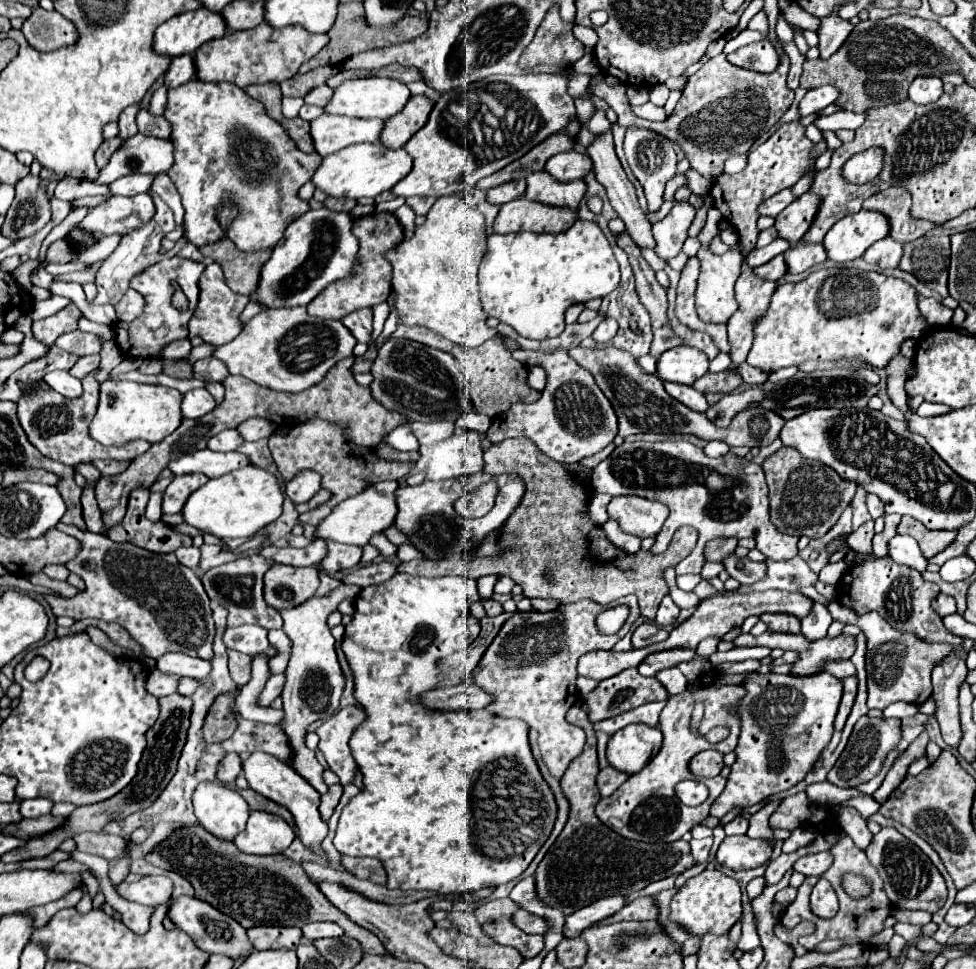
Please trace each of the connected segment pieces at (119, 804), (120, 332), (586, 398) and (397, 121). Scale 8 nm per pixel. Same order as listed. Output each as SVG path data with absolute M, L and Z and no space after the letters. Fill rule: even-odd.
M172 693L172 695L160 697L158 701L160 701L160 717L154 723L154 727L146 733L148 745L144 749L144 757L142 757L140 773L136 775L136 781L132 781L132 785L128 785L128 789L124 789L124 793L116 793L116 797L110 797L108 801L76 807L66 817L66 823L62 827L58 827L42 837L28 839L24 847L12 849L8 855L2 857L2 861L24 861L24 859L32 859L32 857L44 857L44 855L56 851L64 839L72 839L72 837L76 837L76 833L84 833L84 831L100 833L106 823L126 819L128 815L142 811L156 801L156 797L164 791L164 787L170 783L170 779L176 773L176 765L178 765L178 759L180 759L184 743L186 743L186 731L190 727L190 715L192 715L192 699L190 697Z
M172 257L168 261L160 261L152 267L148 267L146 271L142 271L140 275L132 277L130 287L136 289L146 299L146 307L144 307L144 313L140 317L136 317L134 321L114 323L114 341L116 341L118 349L124 353L124 357L156 359L156 357L160 357L160 349L166 343L188 337L188 321L190 321L190 317L196 309L196 303L198 303L198 277L202 271L204 271L202 263L188 261L182 257ZM176 287L180 287L182 293L188 297L186 311L176 309L172 305L172 295L174 295Z
M516 349L512 355L528 367L544 367L548 373L548 383L536 403L516 403L512 409L508 409L506 415L492 419L492 427L488 429L488 439L492 443L500 443L512 437L528 437L550 459L560 463L576 463L602 451L608 443L614 441L618 423L610 401L596 385L592 373L576 365L576 361L572 361L566 351L542 355L538 351Z
M424 95L410 97L406 107L384 121L384 129L380 133L380 143L388 149L400 149L408 143L408 139L424 127L428 115L432 111L432 101Z

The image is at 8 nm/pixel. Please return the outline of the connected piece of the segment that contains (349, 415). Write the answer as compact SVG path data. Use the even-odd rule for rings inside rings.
M348 357L346 361L336 363L318 385L314 385L312 389L300 391L300 393L280 393L280 391L260 387L254 381L248 381L244 377L228 375L222 381L222 385L226 389L226 397L220 407L216 407L214 411L206 413L200 419L184 419L180 423L180 427L174 433L170 433L164 441L154 443L144 455L136 457L136 461L132 461L124 473L98 479L94 491L96 491L96 501L100 503L102 521L104 521L102 535L108 535L108 529L112 529L114 525L118 525L124 519L128 499L134 489L140 489L140 487L150 489L158 481L158 475L168 467L168 463L172 459L178 459L180 455L192 453L196 449L204 449L210 437L214 437L222 429L238 427L242 421L246 421L250 417L264 417L282 429L292 429L292 427L296 427L304 421L310 421L310 419L332 421L332 423L344 427L346 435L350 437L352 443L374 449L380 443L380 437L384 437L384 433L396 429L406 419L400 413L392 413L392 411L384 409L378 401L372 399L368 387L360 387L354 381L354 375L350 373L352 363L354 363L354 357Z

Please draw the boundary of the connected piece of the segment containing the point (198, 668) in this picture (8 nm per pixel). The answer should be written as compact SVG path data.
M166 653L156 661L156 667L164 673L174 673L180 677L192 677L192 679L204 679L212 671L212 663L190 657L186 653Z

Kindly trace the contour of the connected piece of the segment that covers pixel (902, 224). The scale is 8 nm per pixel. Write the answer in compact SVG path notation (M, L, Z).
M888 187L864 201L864 209L880 211L890 221L890 235L898 243L910 243L924 237L930 229L938 227L924 219L910 217L912 197L904 187Z

